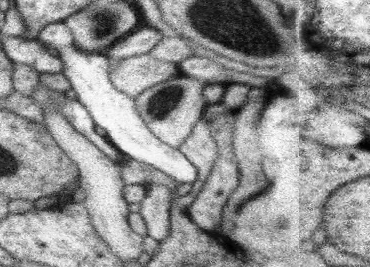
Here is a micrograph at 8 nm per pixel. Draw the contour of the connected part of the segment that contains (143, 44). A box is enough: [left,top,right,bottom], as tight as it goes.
[105,27,163,59]

